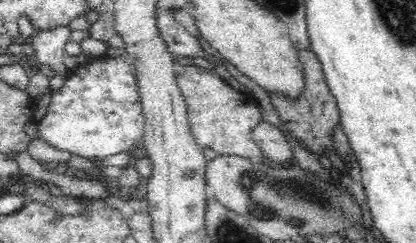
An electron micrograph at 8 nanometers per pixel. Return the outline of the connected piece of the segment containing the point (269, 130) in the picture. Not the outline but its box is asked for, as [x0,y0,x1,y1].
[251,121,294,164]

